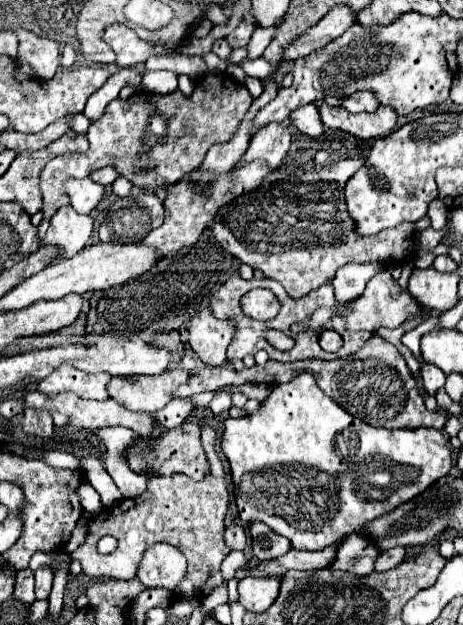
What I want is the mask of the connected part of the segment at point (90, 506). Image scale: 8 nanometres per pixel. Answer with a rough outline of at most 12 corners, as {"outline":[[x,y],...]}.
{"outline":[[89,483],[77,489],[89,517],[103,513],[99,493]]}

